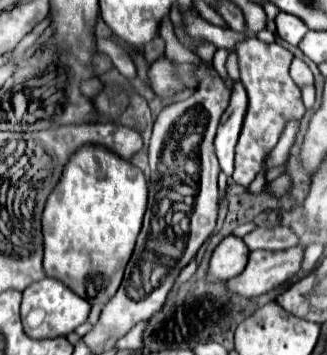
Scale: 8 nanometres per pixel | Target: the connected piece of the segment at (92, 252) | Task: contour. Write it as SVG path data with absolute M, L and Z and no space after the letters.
M85 144L69 158L69 162L63 168L63 174L57 182L57 186L51 190L41 218L41 232L43 232L43 268L45 274L51 278L59 278L75 290L81 298L85 298L89 304L105 304L113 294L117 292L125 266L133 254L135 240L141 230L143 214L147 208L147 180L143 172L133 166L131 162L119 158L113 150L101 148L97 144Z

